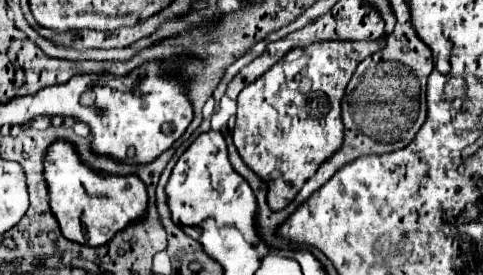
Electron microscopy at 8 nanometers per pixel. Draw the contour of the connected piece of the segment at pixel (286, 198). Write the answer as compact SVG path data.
M300 47L290 49L272 69L238 95L234 145L242 161L268 183L270 209L282 209L300 189L300 183L336 151L342 143L340 97L352 77L352 67L304 67L294 79L286 79L282 63L292 61Z

